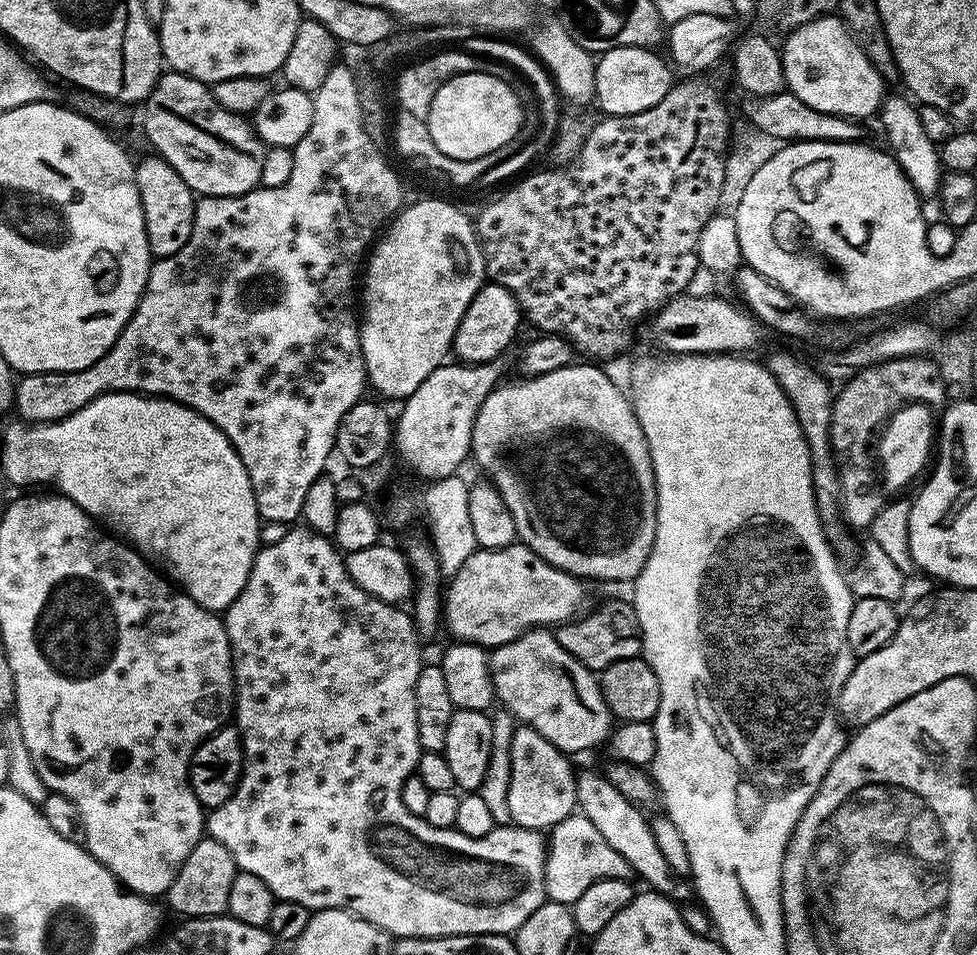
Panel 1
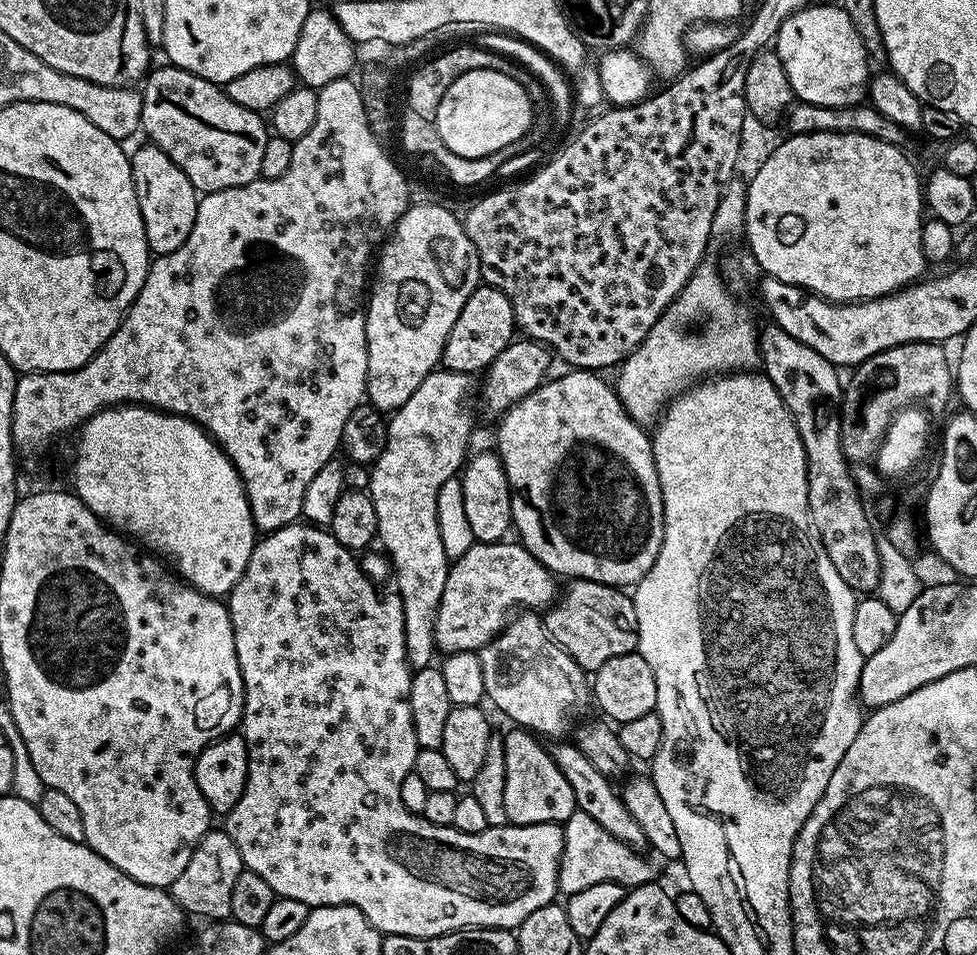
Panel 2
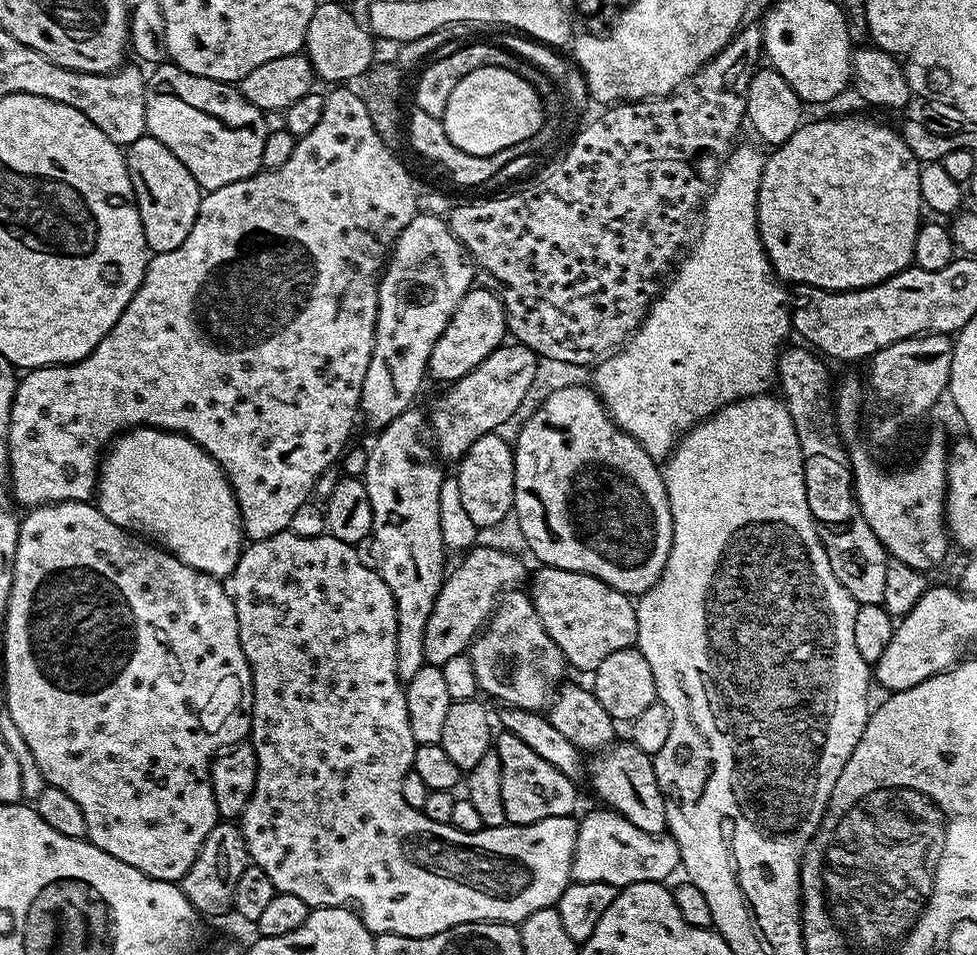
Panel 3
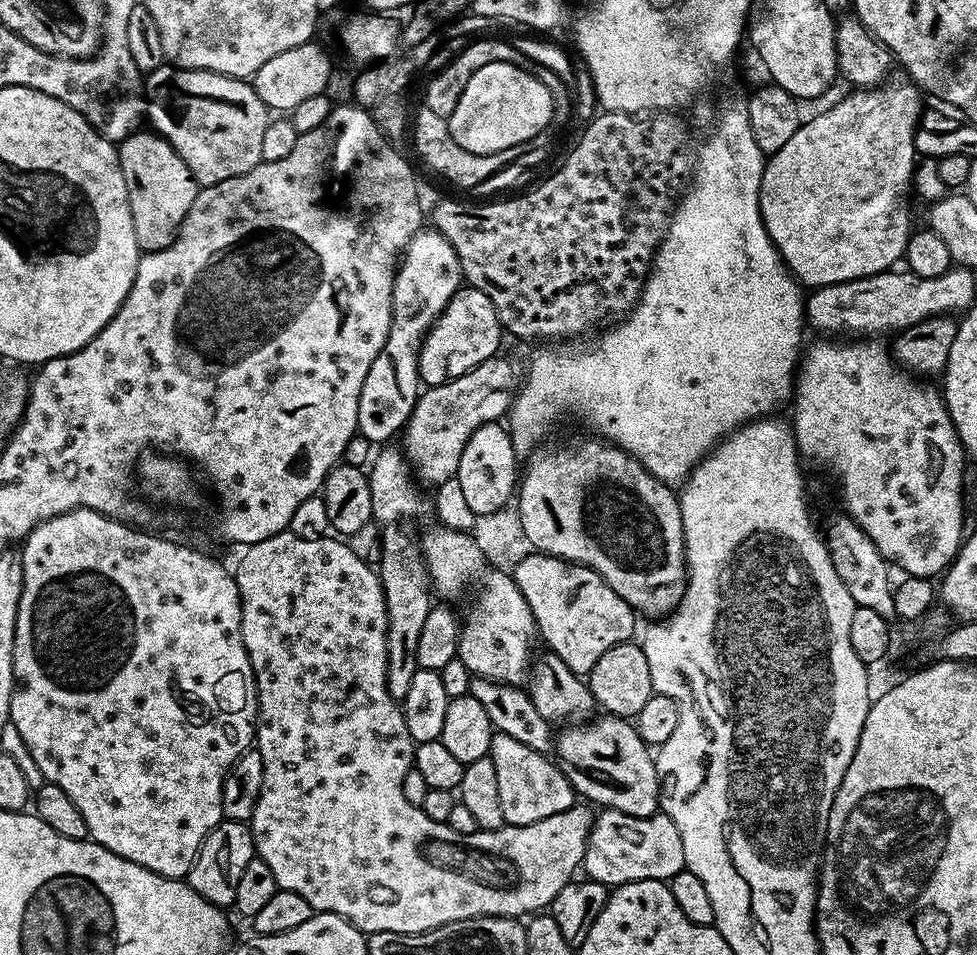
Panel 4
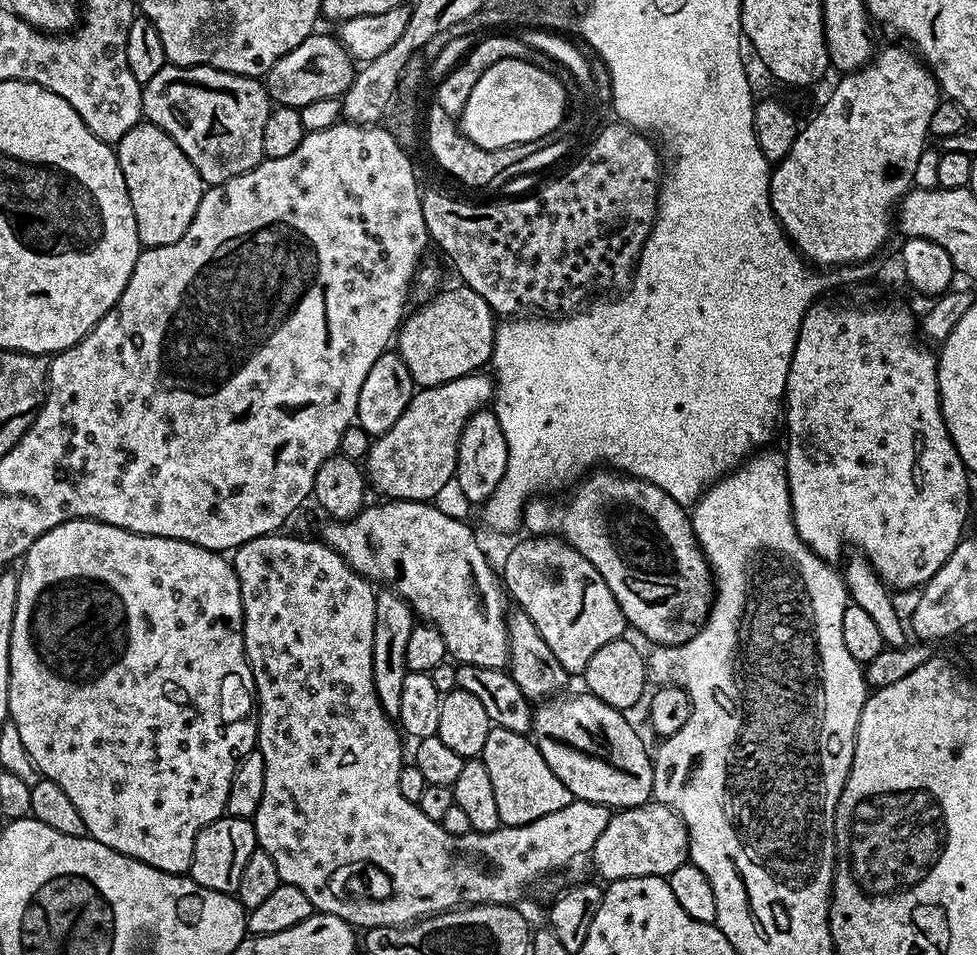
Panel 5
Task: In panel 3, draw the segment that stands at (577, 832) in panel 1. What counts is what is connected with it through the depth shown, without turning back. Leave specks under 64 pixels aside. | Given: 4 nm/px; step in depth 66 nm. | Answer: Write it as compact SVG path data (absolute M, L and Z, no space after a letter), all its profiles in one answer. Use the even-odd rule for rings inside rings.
M603 810L604 812L588 812L579 817L578 838L576 849L572 859L572 880L575 882L606 882L612 884L617 890L626 887L627 884L638 882L654 882L659 884L667 881L667 876L672 876L681 867L680 851L676 841L668 834L647 832L638 826L631 824L625 816L619 812Z

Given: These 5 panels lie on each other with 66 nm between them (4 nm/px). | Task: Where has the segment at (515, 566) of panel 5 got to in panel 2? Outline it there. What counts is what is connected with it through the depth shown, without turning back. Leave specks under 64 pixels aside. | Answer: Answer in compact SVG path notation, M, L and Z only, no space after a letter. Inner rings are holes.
M572 580L569 588L560 596L560 601L549 610L543 613L544 629L552 636L552 641L585 673L595 673L596 669L602 666L602 662L610 662L610 658L618 658L618 654L630 654L638 648L638 622L634 614L632 597L627 591L613 588L610 584L599 584L589 580Z

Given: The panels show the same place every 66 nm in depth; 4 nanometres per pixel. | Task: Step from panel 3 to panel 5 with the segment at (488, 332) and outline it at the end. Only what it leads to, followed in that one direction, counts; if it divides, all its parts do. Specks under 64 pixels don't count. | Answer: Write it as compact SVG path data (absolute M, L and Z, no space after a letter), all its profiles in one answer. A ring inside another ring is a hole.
M465 284L457 285L436 295L414 314L409 313L398 330L396 350L417 387L433 388L436 385L444 385L454 378L469 376L479 371L482 364L487 365L491 361L496 329L495 313L477 291L470 290Z

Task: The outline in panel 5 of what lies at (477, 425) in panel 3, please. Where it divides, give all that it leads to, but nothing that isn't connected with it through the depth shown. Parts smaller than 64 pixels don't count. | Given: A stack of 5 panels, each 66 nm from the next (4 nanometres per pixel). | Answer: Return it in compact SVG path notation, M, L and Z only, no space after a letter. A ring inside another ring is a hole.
M471 374L444 385L433 388L420 388L413 391L409 404L402 411L401 417L385 433L375 437L372 449L366 457L366 480L374 489L381 492L381 497L389 501L394 500L423 500L435 501L438 490L446 486L446 482L454 479L456 474L456 459L458 458L459 440L462 438L463 428L468 419L483 409L493 399L494 380L491 375Z

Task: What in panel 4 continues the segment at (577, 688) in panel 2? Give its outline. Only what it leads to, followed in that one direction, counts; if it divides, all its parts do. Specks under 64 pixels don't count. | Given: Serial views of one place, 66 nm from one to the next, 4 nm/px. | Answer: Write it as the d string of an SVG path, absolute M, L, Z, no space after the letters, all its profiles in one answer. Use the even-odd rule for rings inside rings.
M443 526L435 527L425 536L421 535L418 540L431 591L435 595L437 592L438 595L445 596L448 600L456 600L467 588L474 587L480 580L480 589L477 590L476 597L469 602L468 609L462 612L458 658L466 666L466 670L472 672L473 677L490 679L502 684L523 685L527 681L530 661L534 656L532 643L537 643L538 633L536 619L526 598L522 598L522 590L518 590L515 579L509 573L498 572L489 567L469 533L450 530Z

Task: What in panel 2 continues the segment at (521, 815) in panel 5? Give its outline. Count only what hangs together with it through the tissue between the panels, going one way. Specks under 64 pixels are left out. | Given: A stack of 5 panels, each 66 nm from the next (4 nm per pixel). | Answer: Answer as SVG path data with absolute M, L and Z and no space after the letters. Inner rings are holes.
M519 726L509 727L509 732L503 733L504 738L504 753L506 754L506 818L510 824L559 824L563 825L564 821L570 819L574 813L577 812L574 793L570 788L570 783L566 782L566 777L559 770L559 767L555 764L554 758L551 757L549 749L540 745L541 741L537 739L533 733L529 732L527 728Z

